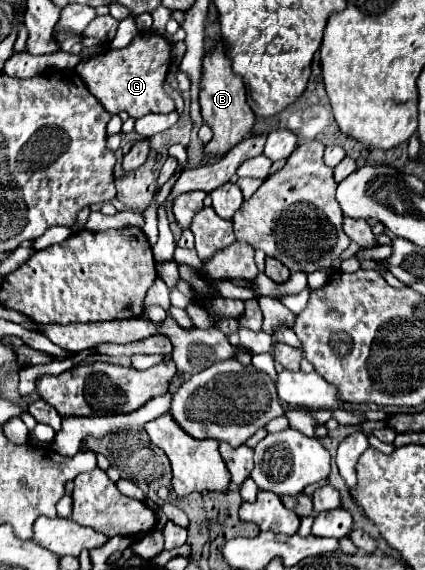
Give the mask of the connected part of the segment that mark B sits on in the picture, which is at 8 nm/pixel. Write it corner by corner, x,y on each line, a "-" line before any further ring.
219,43
219,51
211,51
211,55
203,57
203,73
199,83
199,105
203,123
213,129
213,139
205,145
205,153
223,155
231,147
235,147
243,137
249,135
255,115
245,99
245,85
239,75
231,71
231,59
227,57
227,45

